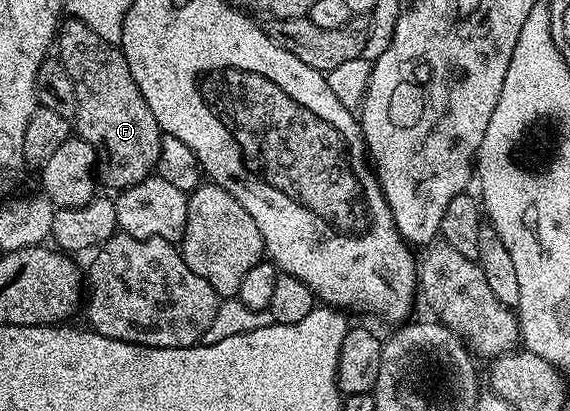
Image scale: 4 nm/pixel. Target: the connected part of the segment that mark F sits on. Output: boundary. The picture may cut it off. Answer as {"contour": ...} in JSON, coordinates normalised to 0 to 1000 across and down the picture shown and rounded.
{"contour":[[[130,41],[107,51],[102,122],[104,112],[104,146],[123,175],[123,195],[130,195],[130,316],[165,360],[174,450],[209,467],[268,431],[284,319],[277,292],[270,292],[270,273],[263,273],[263,253],[256,253],[256,234],[249,234],[235,185],[228,185],[228,156],[221,156],[216,122],[179,97],[165,68]]]}

